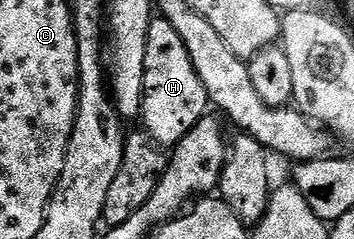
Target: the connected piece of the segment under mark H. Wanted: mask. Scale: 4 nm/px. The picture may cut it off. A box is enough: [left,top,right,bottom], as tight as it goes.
[140,17,209,148]

